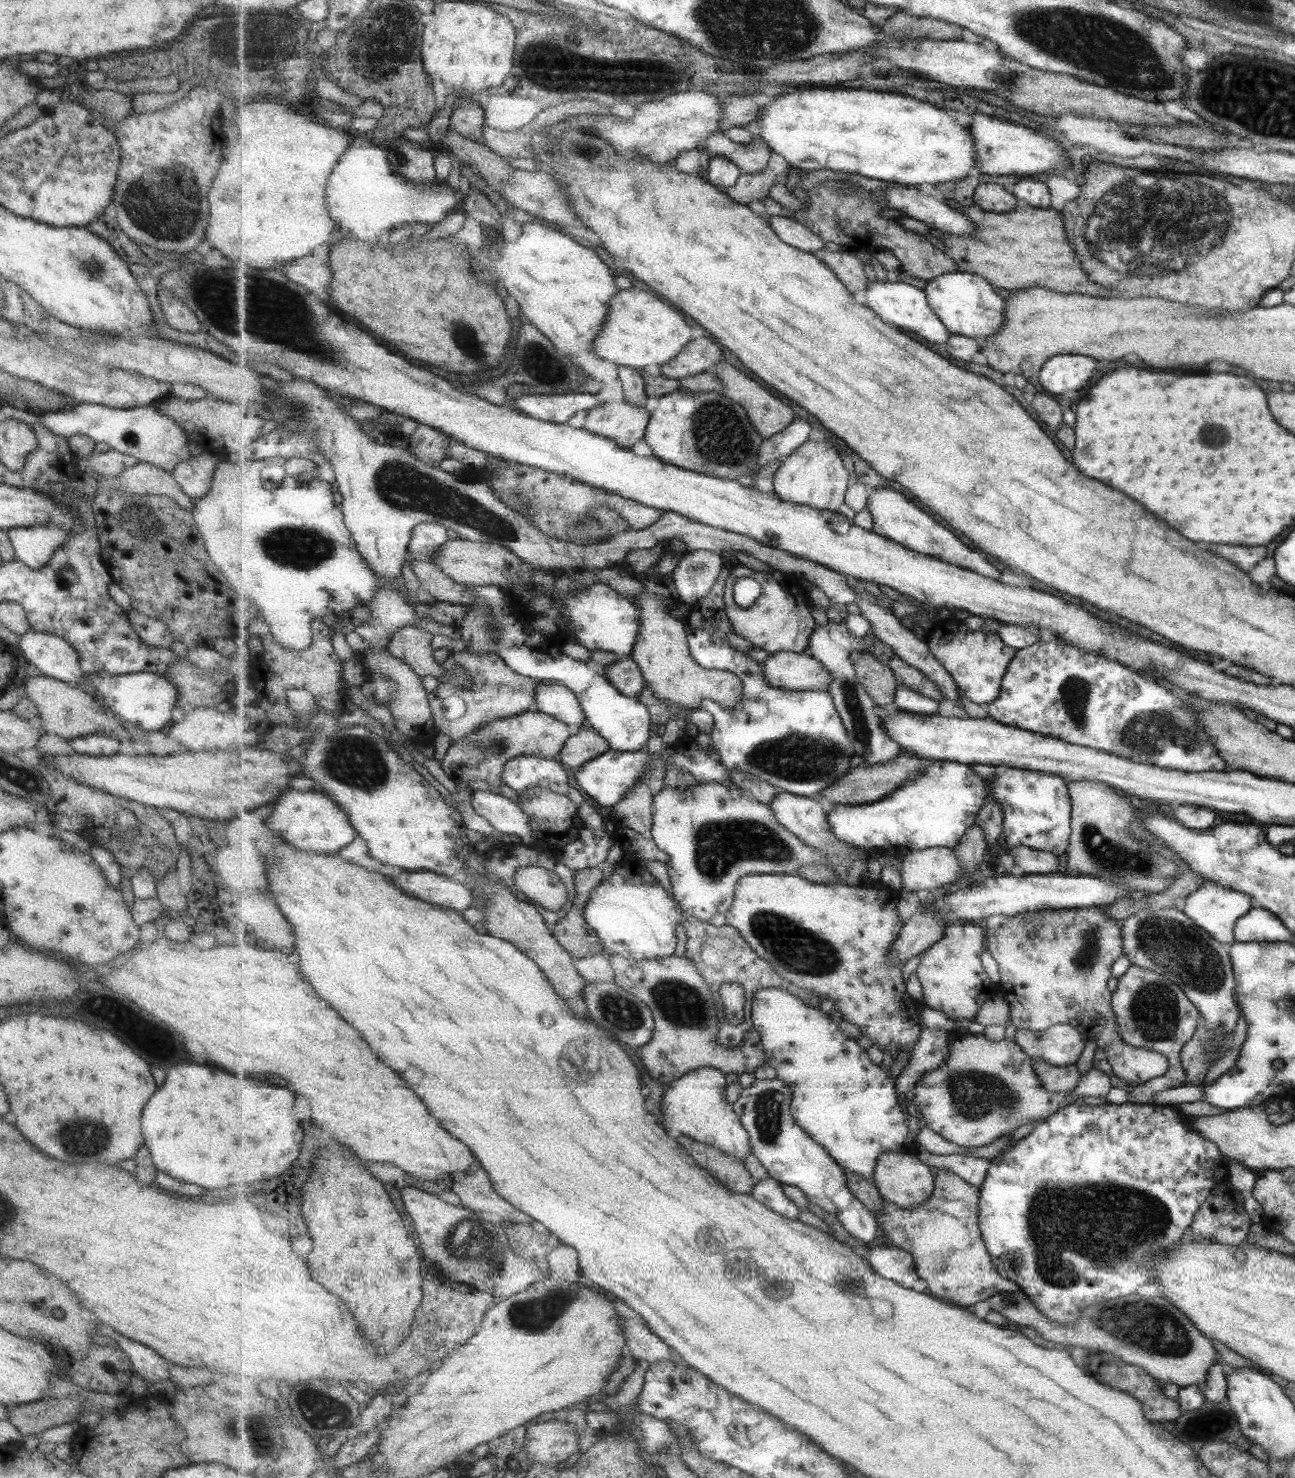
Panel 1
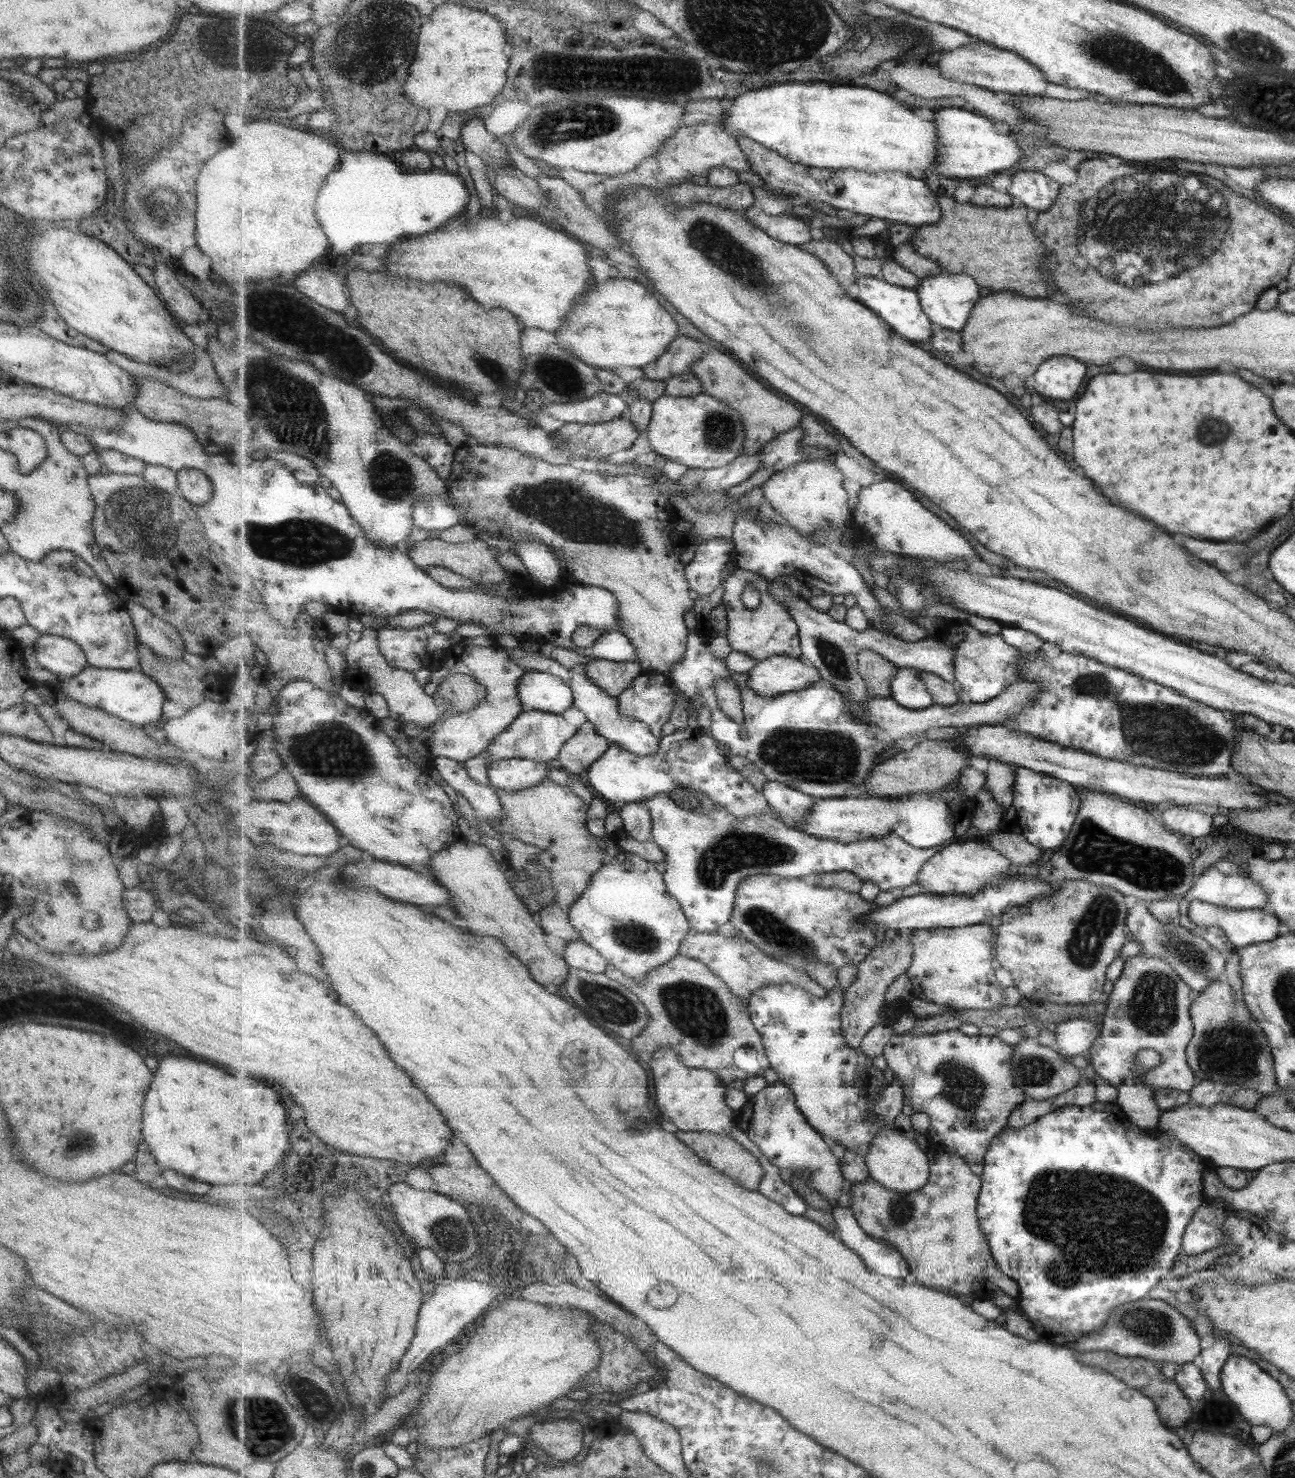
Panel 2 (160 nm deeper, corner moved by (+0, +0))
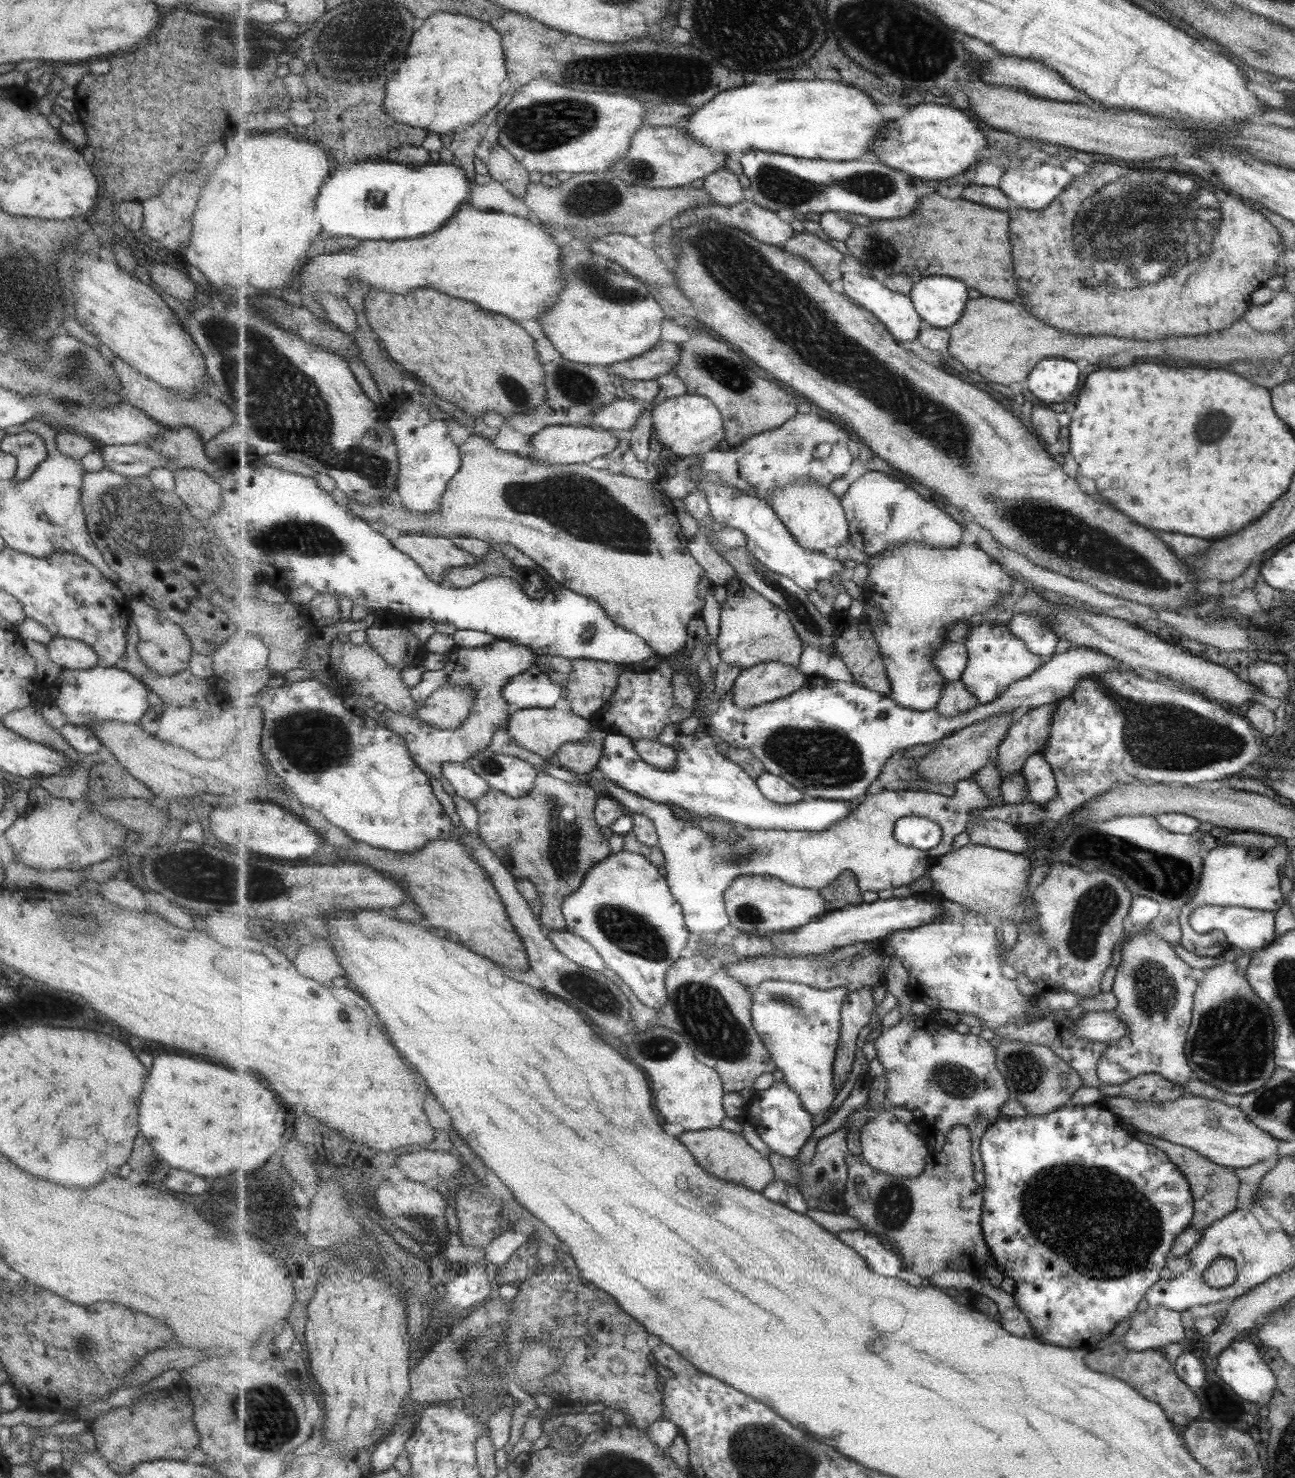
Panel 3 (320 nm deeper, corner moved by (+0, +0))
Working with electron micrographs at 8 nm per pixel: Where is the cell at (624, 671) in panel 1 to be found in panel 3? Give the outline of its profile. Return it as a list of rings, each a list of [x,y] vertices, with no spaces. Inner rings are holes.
[[[579,659],[573,660],[573,671],[566,678],[567,700],[570,702],[572,712],[579,716],[590,719],[594,712],[603,708],[609,702],[612,694],[616,691],[620,676],[625,670],[623,666],[604,661]]]

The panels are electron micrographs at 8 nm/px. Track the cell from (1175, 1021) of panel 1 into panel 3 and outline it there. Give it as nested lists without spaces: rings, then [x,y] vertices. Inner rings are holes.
[[[1149,927],[1133,929],[1139,931],[1134,936],[1122,936],[1120,962],[1116,966],[1111,985],[1111,993],[1117,999],[1117,1006],[1112,1010],[1115,1017],[1128,1026],[1128,1034],[1117,1042],[1105,1047],[1096,1066],[1096,1075],[1105,1085],[1120,1085],[1137,1075],[1155,1073],[1169,1082],[1183,1086],[1193,1075],[1184,1055],[1184,1044],[1192,1018],[1192,1006],[1195,1003],[1195,980],[1189,978],[1189,966],[1181,962],[1169,944],[1157,934],[1153,934]]]

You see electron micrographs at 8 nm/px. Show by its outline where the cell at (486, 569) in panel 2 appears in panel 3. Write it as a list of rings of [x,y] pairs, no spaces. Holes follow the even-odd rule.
[[[406,534],[392,540],[401,552],[413,557],[437,584],[445,584],[446,573],[450,568],[479,562],[477,556],[461,550],[449,538]]]

